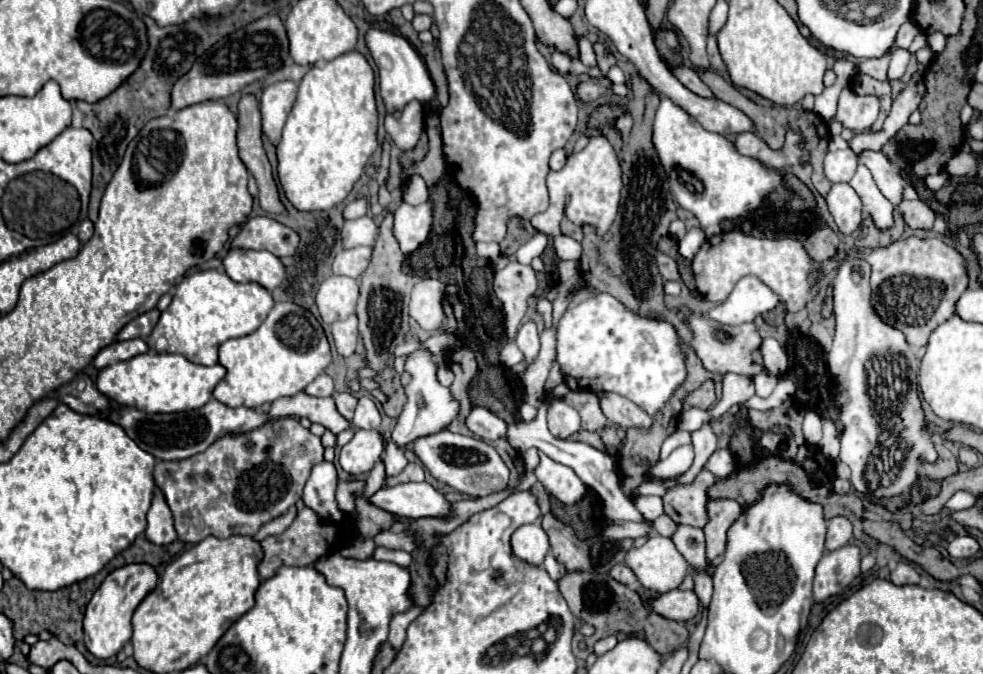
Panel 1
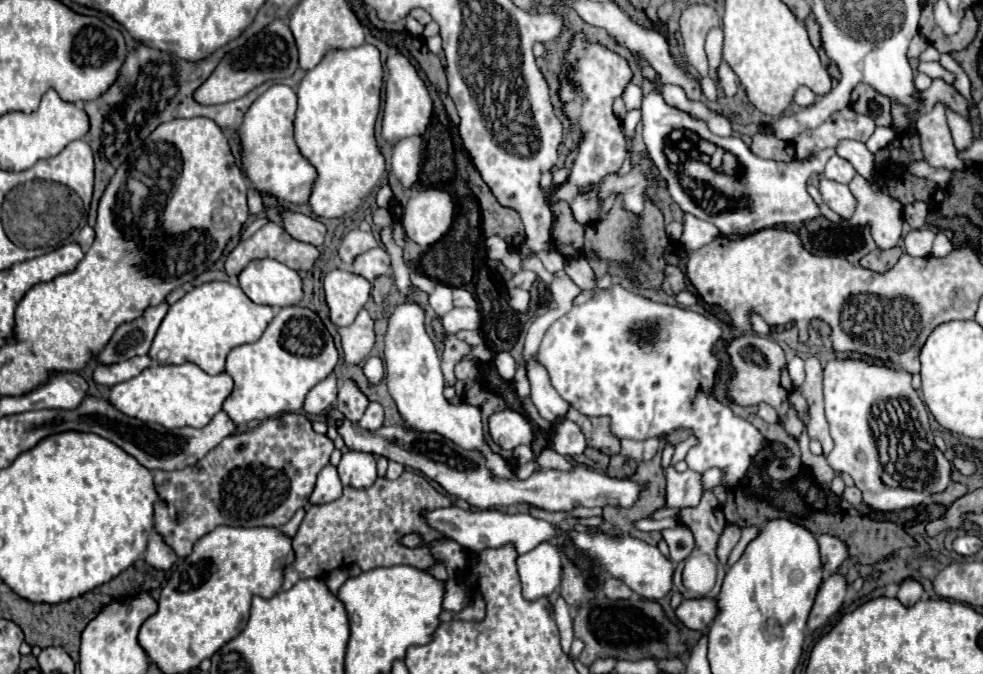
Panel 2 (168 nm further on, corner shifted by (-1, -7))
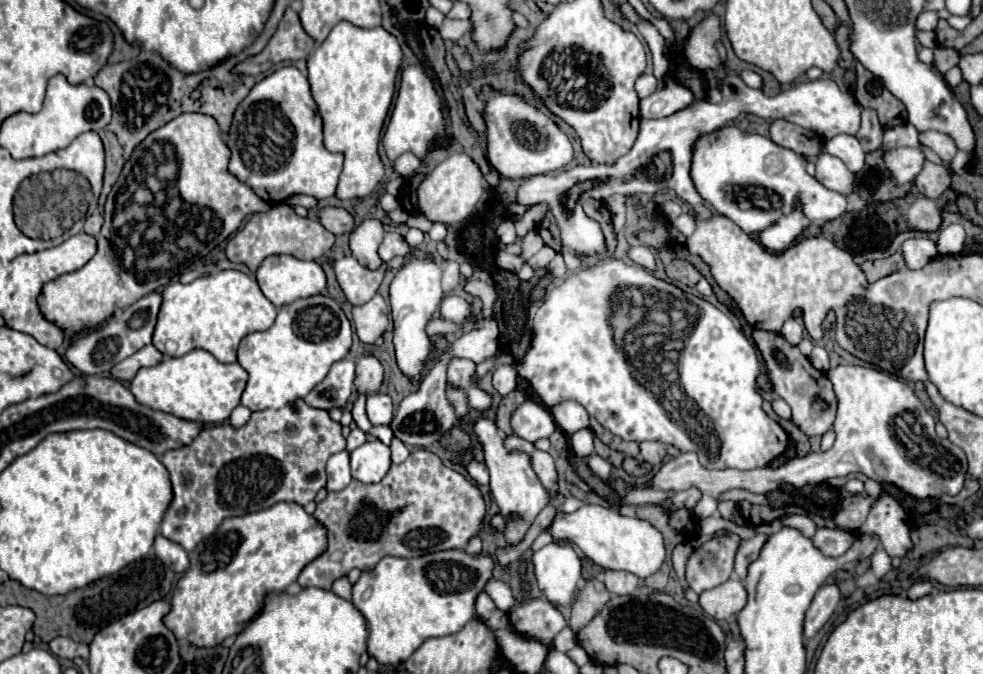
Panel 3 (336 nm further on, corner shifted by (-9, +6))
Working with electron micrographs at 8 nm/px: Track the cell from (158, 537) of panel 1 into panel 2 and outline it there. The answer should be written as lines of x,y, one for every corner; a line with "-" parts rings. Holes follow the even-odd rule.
152,532
148,538
148,548
144,554
144,560
160,570
170,570
170,566
176,562
174,550
164,542
164,538
158,532

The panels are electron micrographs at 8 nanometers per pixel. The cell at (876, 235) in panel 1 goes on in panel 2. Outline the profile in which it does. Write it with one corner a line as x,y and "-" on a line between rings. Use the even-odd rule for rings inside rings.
894,246
894,248
890,248
890,250
872,250
870,254
866,254
862,260
860,260
860,264
864,266
864,268
872,268
872,270
876,270
876,272
886,272
888,268
892,268
896,262
898,262
898,258
900,258
900,254
902,254
902,248
900,246

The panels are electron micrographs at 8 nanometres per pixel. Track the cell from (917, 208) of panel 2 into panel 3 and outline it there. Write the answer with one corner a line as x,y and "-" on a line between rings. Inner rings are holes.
924,161
922,171
914,179
916,189
928,199
938,199
950,187
950,173
942,165
934,165
932,161

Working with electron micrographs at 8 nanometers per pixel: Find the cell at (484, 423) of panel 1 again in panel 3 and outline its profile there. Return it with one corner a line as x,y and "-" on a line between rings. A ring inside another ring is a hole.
526,401
512,415
512,429
522,439
536,443
542,437
550,437
556,431
556,423
546,407
534,401

